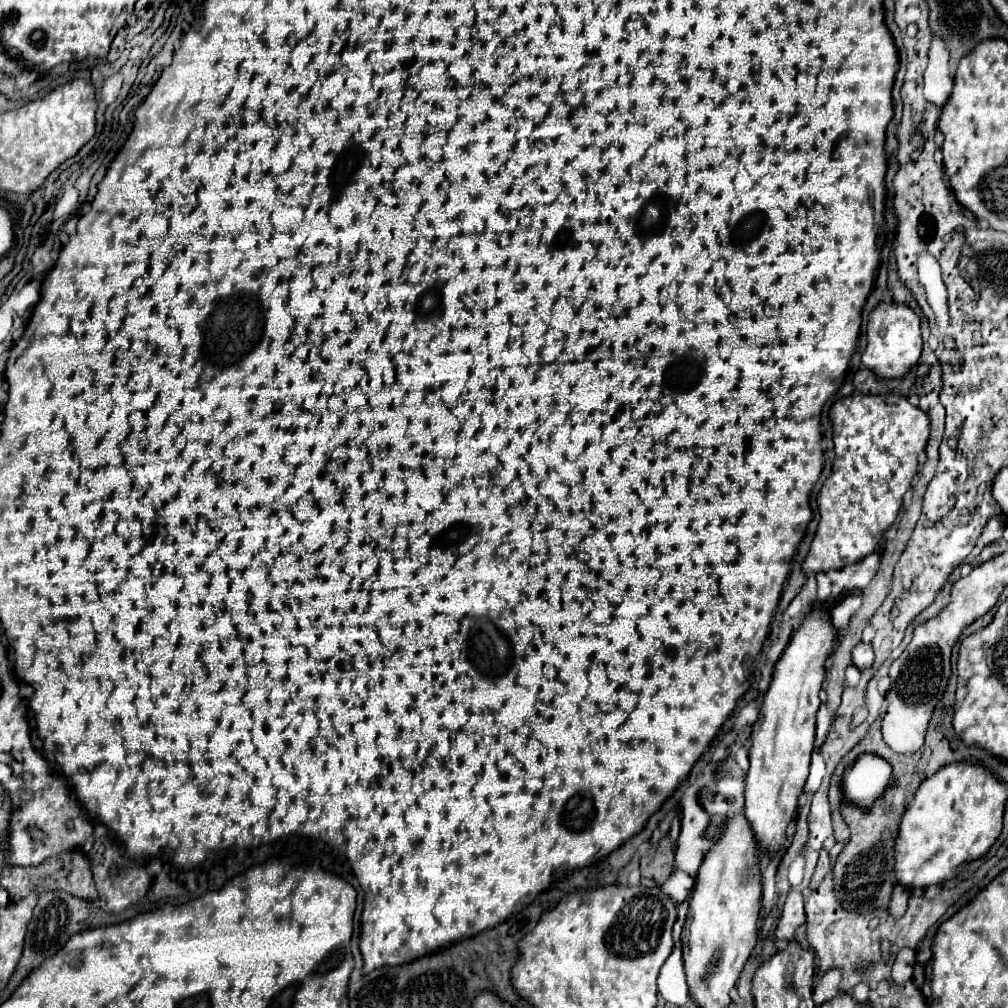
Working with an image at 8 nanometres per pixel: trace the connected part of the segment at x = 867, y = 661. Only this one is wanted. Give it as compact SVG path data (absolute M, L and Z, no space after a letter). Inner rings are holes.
M858 643L858 645L854 647L854 651L852 651L852 663L854 663L860 671L870 669L872 663L874 663L874 651L872 651L872 647L866 645L866 643Z

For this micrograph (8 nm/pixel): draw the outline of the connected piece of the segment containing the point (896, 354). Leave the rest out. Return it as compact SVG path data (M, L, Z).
M880 303L868 323L868 345L862 355L862 365L868 367L878 379L902 379L920 359L922 333L920 317L902 303Z

